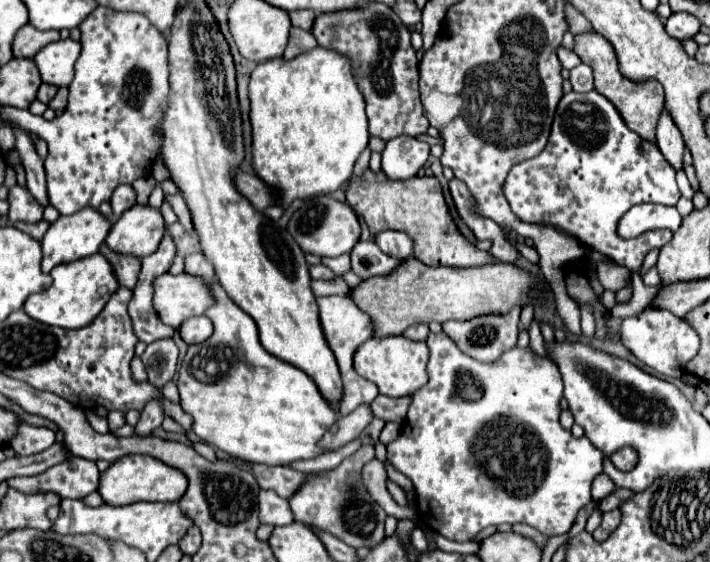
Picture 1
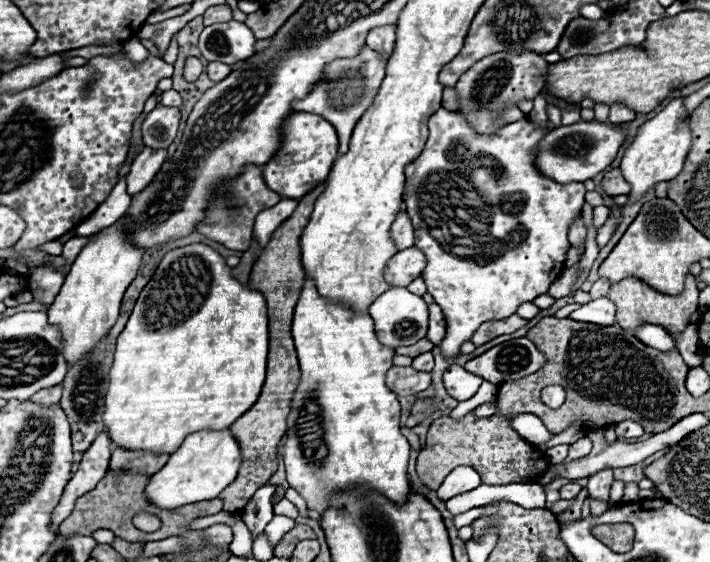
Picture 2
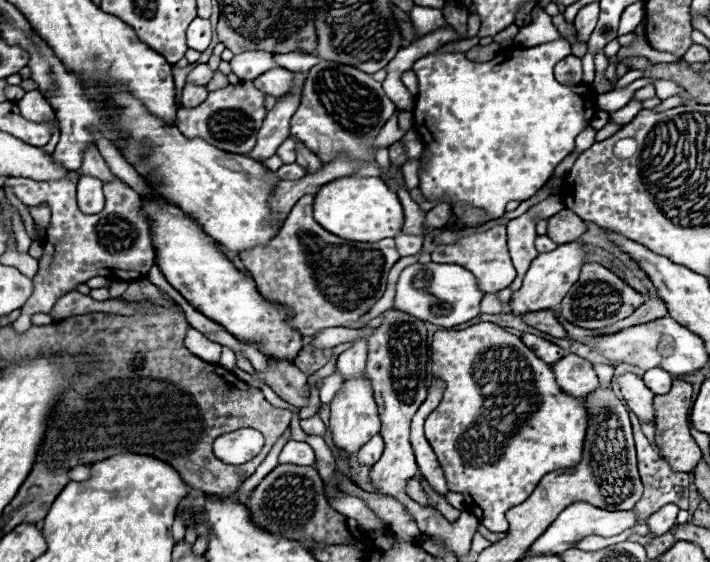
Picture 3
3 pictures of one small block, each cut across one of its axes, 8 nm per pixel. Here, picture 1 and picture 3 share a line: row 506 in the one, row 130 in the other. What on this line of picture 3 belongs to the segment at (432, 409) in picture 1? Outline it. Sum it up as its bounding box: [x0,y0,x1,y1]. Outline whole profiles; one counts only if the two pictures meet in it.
[412,38,596,218]

